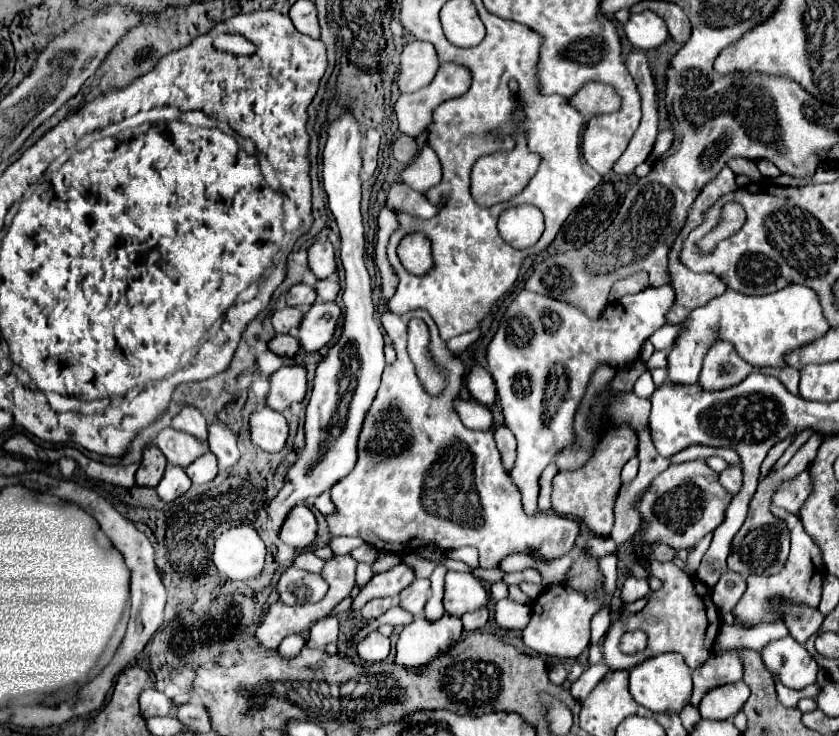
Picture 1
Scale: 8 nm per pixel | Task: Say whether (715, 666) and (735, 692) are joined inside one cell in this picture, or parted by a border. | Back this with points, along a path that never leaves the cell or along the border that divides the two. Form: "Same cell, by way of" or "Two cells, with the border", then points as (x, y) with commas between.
Two cells, with the border (698, 708), (698, 705), (700, 704), (702, 697), (708, 691), (711, 691), (714, 687), (719, 687), (720, 685), (743, 681)

